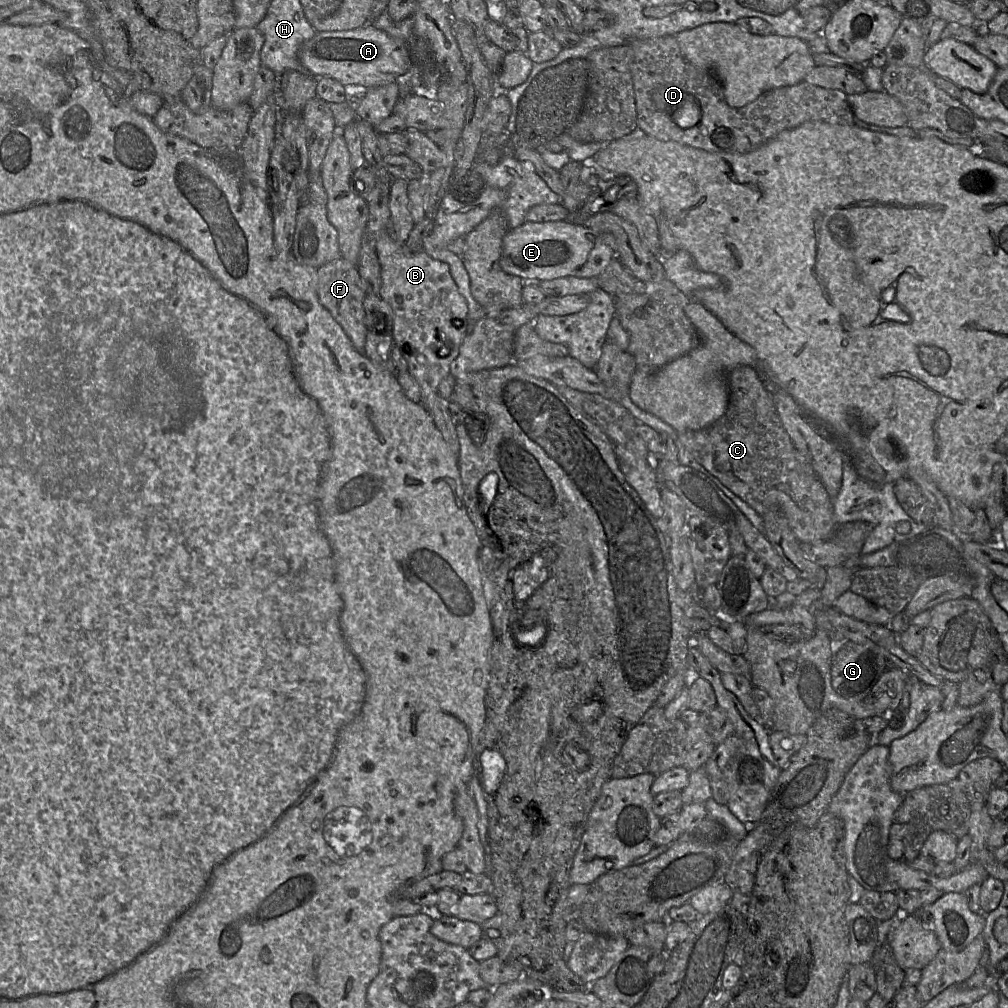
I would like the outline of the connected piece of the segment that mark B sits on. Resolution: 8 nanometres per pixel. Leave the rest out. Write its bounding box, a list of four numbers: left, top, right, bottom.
[375,228,468,410]

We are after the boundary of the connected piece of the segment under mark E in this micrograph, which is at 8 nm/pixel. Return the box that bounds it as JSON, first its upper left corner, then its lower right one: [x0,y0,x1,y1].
[500,219,616,280]

